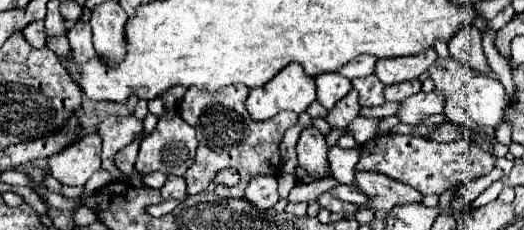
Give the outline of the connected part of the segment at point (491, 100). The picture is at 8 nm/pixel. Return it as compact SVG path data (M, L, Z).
M476 75L468 81L468 97L464 107L474 123L496 129L504 121L504 109L508 107L508 101L500 81Z

